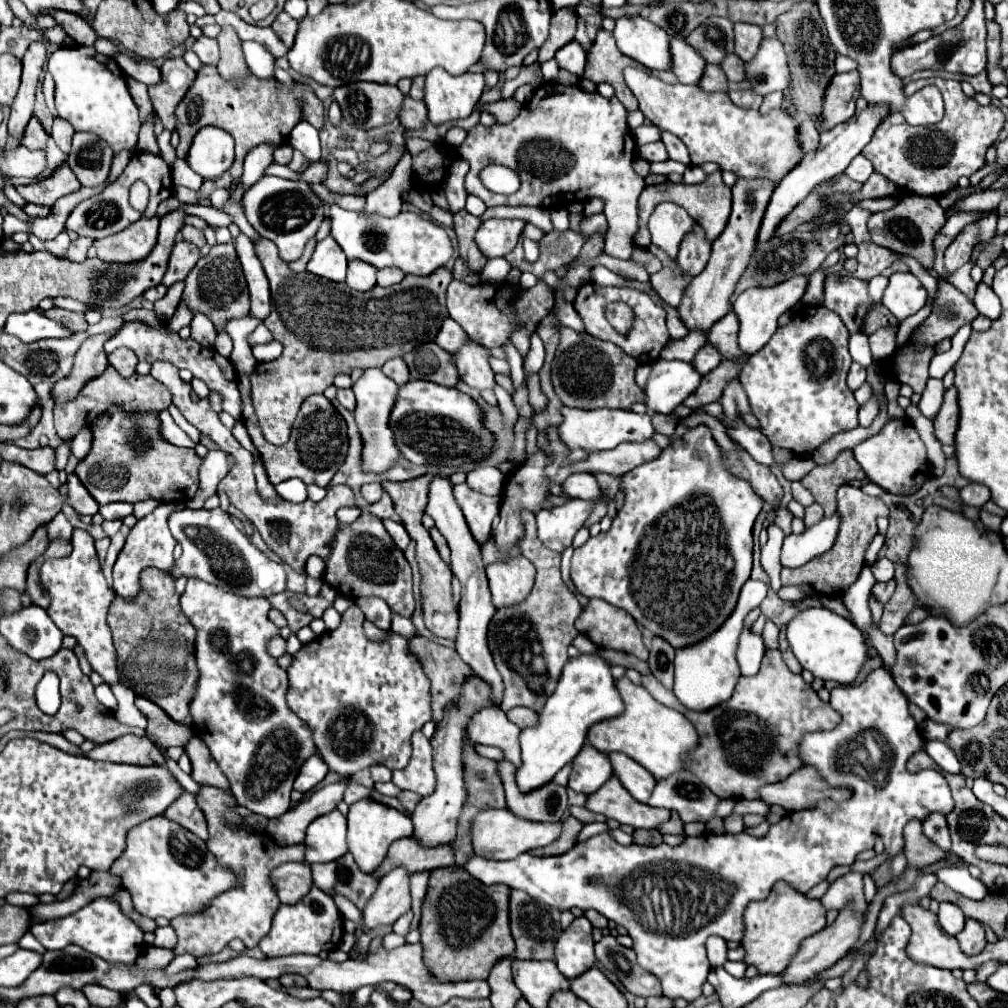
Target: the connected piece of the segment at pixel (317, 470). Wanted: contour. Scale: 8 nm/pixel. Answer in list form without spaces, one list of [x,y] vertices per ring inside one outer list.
[[[248,375],[238,377],[238,389],[240,389],[240,395],[242,395],[242,421],[248,429],[248,435],[252,439],[254,447],[260,453],[260,459],[262,459],[262,465],[268,473],[270,483],[278,485],[286,479],[298,477],[306,485],[312,483],[312,485],[318,485],[318,487],[328,487],[330,479],[334,477],[334,473],[344,463],[344,457],[346,457],[346,451],[348,451],[346,423],[340,417],[340,413],[334,409],[334,405],[324,395],[314,395],[314,397],[304,399],[302,409],[298,413],[298,419],[294,421],[294,429],[292,429],[292,435],[290,435],[288,443],[276,447],[276,445],[270,445],[266,439],[262,439],[264,435],[258,427],[258,419],[256,419],[252,399],[250,399]]]

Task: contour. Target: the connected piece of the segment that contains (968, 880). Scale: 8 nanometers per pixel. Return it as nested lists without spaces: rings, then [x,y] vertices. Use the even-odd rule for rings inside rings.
[[[944,865],[936,871],[938,879],[948,885],[950,889],[954,889],[956,893],[980,901],[988,895],[988,889],[984,883],[980,883],[980,879],[974,879],[966,867],[952,867],[952,865]]]

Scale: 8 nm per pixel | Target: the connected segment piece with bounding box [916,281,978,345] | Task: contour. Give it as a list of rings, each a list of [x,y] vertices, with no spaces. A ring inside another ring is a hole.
[[[942,281],[934,307],[932,307],[932,313],[922,323],[922,327],[916,335],[920,337],[922,343],[936,345],[936,343],[940,343],[940,339],[954,337],[962,325],[972,323],[976,317],[978,317],[978,311],[974,307],[974,303],[962,291],[958,291],[954,285]]]

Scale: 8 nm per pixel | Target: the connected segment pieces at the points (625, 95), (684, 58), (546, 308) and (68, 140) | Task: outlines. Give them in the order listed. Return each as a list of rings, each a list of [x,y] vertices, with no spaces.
[[[600,29],[598,37],[588,53],[588,71],[586,71],[586,79],[590,79],[592,83],[610,83],[614,87],[614,95],[620,99],[620,103],[626,107],[626,111],[636,111],[638,103],[636,97],[632,95],[632,91],[628,89],[628,85],[624,83],[624,67],[632,65],[632,67],[642,67],[636,61],[628,59],[624,53],[620,53],[620,49],[616,47],[616,41],[612,37],[612,33]]]
[[[684,39],[670,41],[670,55],[672,55],[672,73],[678,77],[680,83],[696,85],[704,73],[704,59],[684,43]]]
[[[538,281],[532,289],[528,291],[520,291],[514,301],[512,307],[518,315],[520,327],[512,331],[510,339],[516,345],[516,349],[522,353],[522,357],[526,357],[526,353],[530,351],[530,335],[536,331],[538,323],[552,311],[554,307],[554,297],[552,297],[552,289],[544,283]]]
[[[56,117],[54,119],[54,125],[52,125],[52,139],[56,141],[56,145],[64,151],[64,153],[70,153],[70,145],[72,145],[72,135],[74,135],[74,127],[62,119],[62,117]]]

